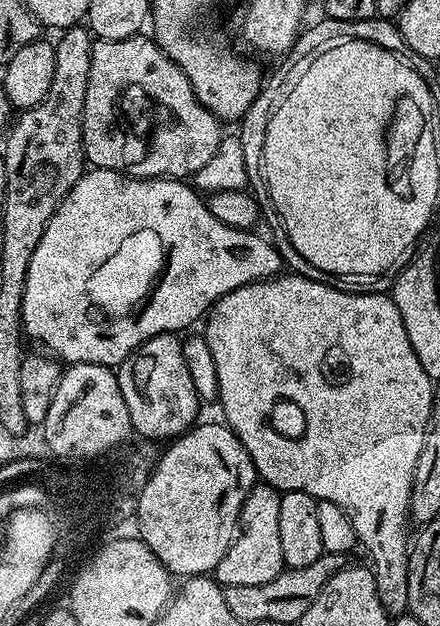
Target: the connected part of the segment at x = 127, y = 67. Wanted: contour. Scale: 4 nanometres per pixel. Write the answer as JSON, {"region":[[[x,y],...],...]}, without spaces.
{"region":[[[141,33],[125,39],[96,39],[93,42],[90,77],[86,85],[86,101],[84,102],[84,157],[93,168],[105,167],[111,171],[122,171],[125,175],[133,175],[136,179],[179,179],[184,181],[195,176],[196,171],[202,169],[202,165],[206,165],[210,157],[214,157],[222,138],[220,127],[222,127],[221,120],[217,119],[214,113],[210,113],[210,109],[202,106],[198,97],[194,97],[194,89],[190,81],[186,81],[186,73],[182,73],[182,69],[178,69],[178,65],[174,65],[174,61],[166,57],[166,53],[156,44],[155,39]]]}

